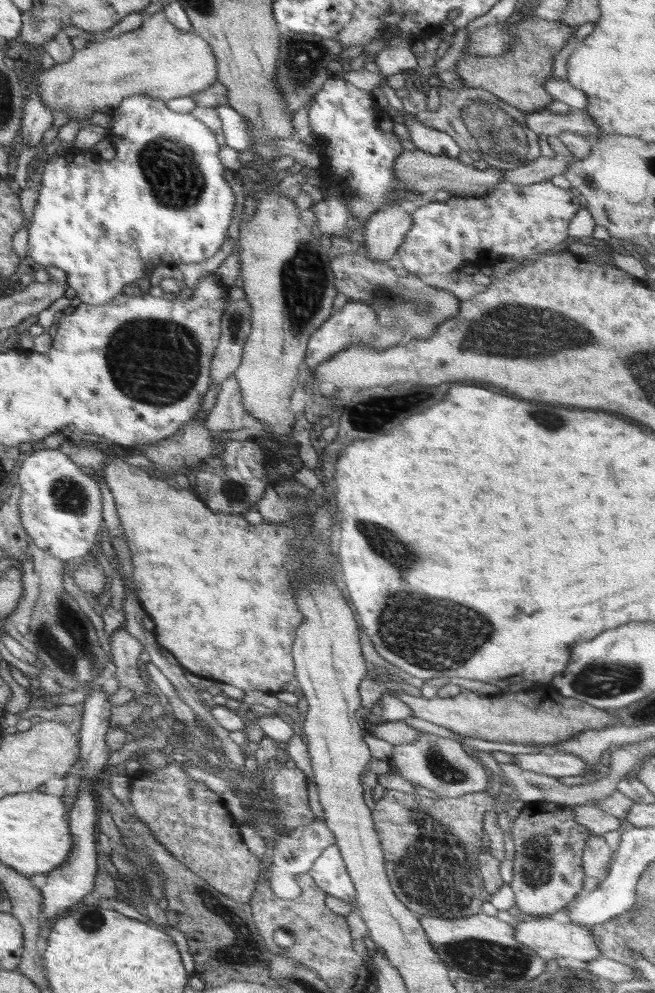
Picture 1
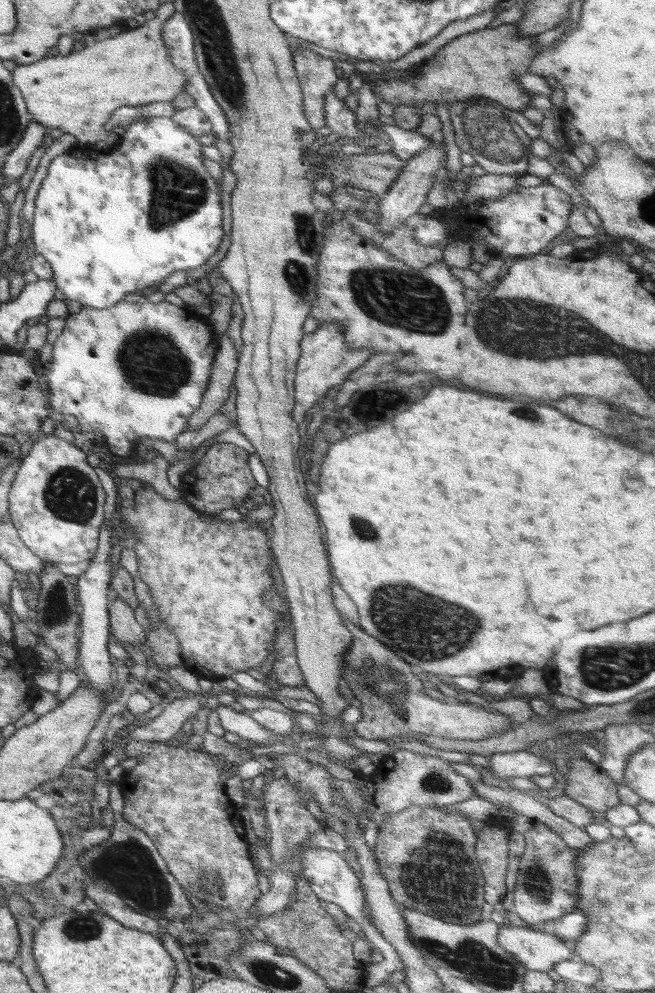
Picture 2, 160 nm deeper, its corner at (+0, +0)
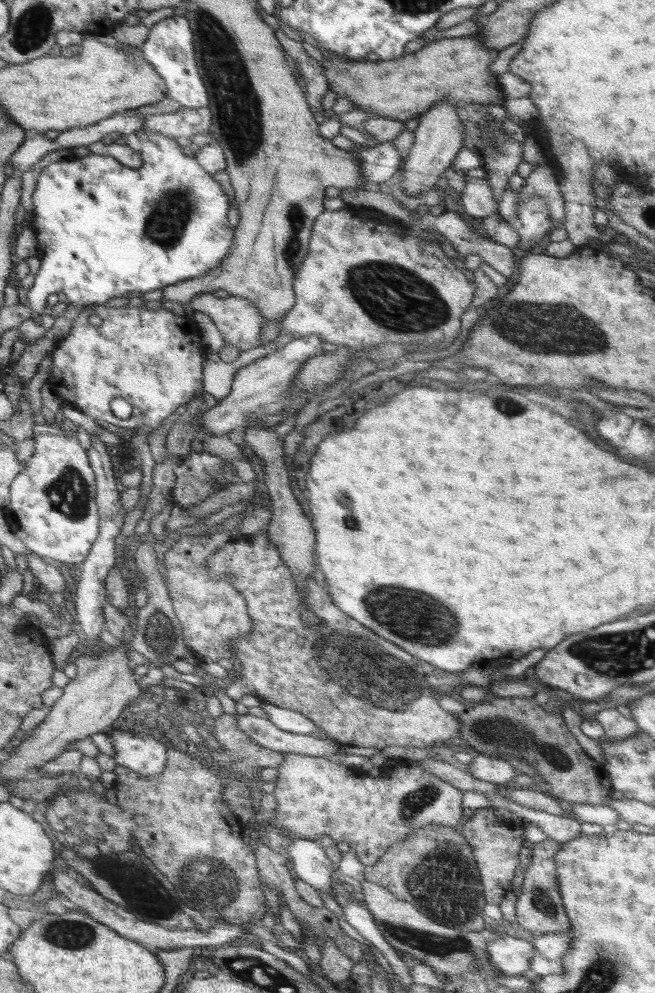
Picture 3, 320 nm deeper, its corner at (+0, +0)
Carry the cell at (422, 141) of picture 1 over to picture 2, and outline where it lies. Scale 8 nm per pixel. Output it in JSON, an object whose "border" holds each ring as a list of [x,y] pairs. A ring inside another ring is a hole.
{"border":[[[383,124],[379,130],[389,134],[391,140],[391,148],[389,152],[393,152],[398,158],[407,160],[413,157],[417,152],[424,150],[434,141],[432,137],[426,137],[416,133],[415,129],[404,130],[394,125]]]}

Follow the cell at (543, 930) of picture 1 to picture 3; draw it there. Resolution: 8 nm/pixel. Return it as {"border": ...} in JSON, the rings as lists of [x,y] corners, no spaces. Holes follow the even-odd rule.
{"border":[[[498,933],[494,942],[487,943],[487,953],[491,965],[508,976],[523,975],[529,969],[530,959],[539,954],[533,942],[504,933]]]}

